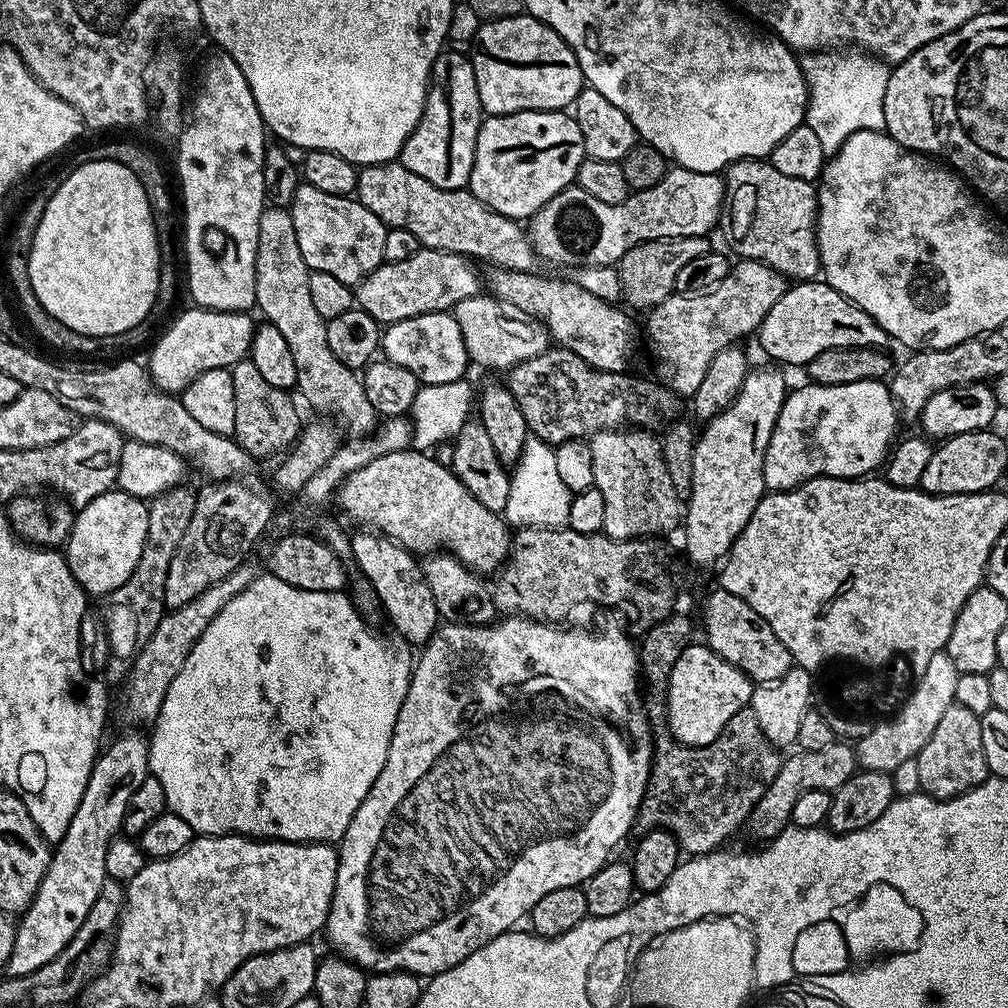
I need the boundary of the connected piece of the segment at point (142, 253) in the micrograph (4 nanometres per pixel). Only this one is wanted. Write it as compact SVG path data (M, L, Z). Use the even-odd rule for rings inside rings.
M102 160L86 162L85 165L75 165L72 170L73 172L60 185L55 185L52 197L48 199L48 205L42 214L42 222L38 222L38 230L34 234L34 242L28 255L30 286L44 311L51 314L58 322L62 322L62 326L66 326L83 336L114 336L119 338L126 330L144 324L148 315L153 315L156 296L160 292L160 266L162 263L160 245L162 240L156 234L156 227L152 221L152 207L146 198L146 190L130 169L113 160Z

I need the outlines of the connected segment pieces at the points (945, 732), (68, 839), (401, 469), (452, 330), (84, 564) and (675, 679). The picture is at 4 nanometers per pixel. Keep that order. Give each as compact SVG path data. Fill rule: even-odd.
M954 703L942 719L934 734L930 734L930 742L922 746L916 755L918 762L918 782L920 792L932 796L936 800L949 800L969 792L979 786L983 780L989 779L985 751L982 750L982 722L981 716L968 710L966 706Z
M128 730L125 736L120 736L112 745L105 747L97 755L96 764L90 774L90 782L86 782L86 790L82 794L82 802L78 802L78 810L74 810L74 818L70 818L70 830L55 845L51 853L48 869L30 902L30 906L19 917L16 925L16 937L14 938L14 954L10 954L6 972L9 977L34 974L46 962L58 958L64 947L78 934L78 926L86 922L86 914L90 914L90 906L94 906L96 899L100 897L100 891L104 881L109 879L106 870L106 852L112 840L124 826L124 815L130 806L130 798L134 798L134 790L142 786L142 782L150 775L148 771L148 745L147 735L139 736L139 731Z
M407 448L376 456L344 480L337 489L336 502L359 527L381 533L413 554L435 554L443 550L458 557L477 574L495 573L508 558L510 528L504 518L483 506L451 469L440 466L433 455L421 449Z
M452 312L422 314L387 325L382 332L382 356L398 366L406 366L406 370L419 376L421 385L463 380L466 376L464 371L470 368L462 330L458 330L458 322Z
M119 490L103 492L77 511L72 533L68 535L66 555L74 578L89 597L107 597L134 574L134 566L138 566L146 542L147 521L147 503Z
M692 642L682 650L670 671L668 686L668 729L687 748L701 748L714 742L726 722L751 705L754 687L752 679L738 666L730 666L707 643L699 643Z

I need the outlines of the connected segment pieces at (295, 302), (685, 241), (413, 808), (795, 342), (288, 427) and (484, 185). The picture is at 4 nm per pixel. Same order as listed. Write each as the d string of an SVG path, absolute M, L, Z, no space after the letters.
M268 206L262 218L258 218L254 290L258 312L264 315L267 323L278 326L282 338L286 338L290 346L290 355L294 357L294 366L298 370L295 391L300 392L299 399L304 399L316 414L335 421L341 433L349 432L347 435L352 438L371 436L378 427L376 411L374 406L370 406L370 398L366 398L363 379L353 369L343 365L330 348L328 321L318 314L314 301L310 299L310 269L298 247L294 218L288 208Z
M683 236L682 238L666 238L651 240L645 244L636 244L618 262L620 287L623 299L629 300L636 308L651 310L661 304L666 297L676 292L676 279L682 270L694 258L706 254L710 250L708 236Z
M500 618L500 619L497 619L497 620L496 620L496 621L495 621L495 622L493 622L493 623L490 623L490 624L458 624L458 623L455 623L455 622L444 622L444 623L441 623L441 624L440 624L440 625L439 625L439 627L437 627L437 629L436 629L436 632L435 632L435 634L434 634L434 635L433 635L433 636L431 636L431 638L429 638L429 640L428 640L428 642L427 642L427 644L425 644L425 645L423 645L423 647L421 647L421 648L420 648L420 649L419 649L419 652L420 652L420 657L418 657L418 658L417 658L417 660L414 660L414 667L413 667L413 668L412 668L412 669L411 669L411 672L410 672L410 683L409 683L409 685L408 685L408 693L407 693L407 694L406 694L406 698L405 698L405 699L404 699L404 701L403 701L403 702L402 702L402 710L398 710L398 722L397 722L397 723L396 723L396 725L395 725L395 726L394 726L394 732L393 732L393 734L392 734L392 737L391 737L391 738L390 738L390 750L389 750L389 751L388 751L388 753L387 753L387 754L386 754L386 766L382 766L382 774L378 774L378 778L377 778L377 779L376 779L376 781L375 781L375 782L374 782L374 786L370 786L370 794L366 794L366 798L365 798L365 799L364 799L364 801L363 801L363 802L362 802L362 803L361 803L361 804L360 804L360 805L359 805L359 806L358 806L358 810L357 810L357 811L356 811L356 813L355 813L355 814L354 814L354 818L353 818L353 819L352 819L352 821L351 821L351 822L350 822L350 826L349 826L349 827L348 827L348 829L347 829L347 830L346 830L346 834L345 834L345 835L344 835L344 839L343 839L343 841L342 841L342 843L341 843L341 844L340 844L340 845L339 845L339 848L338 848L338 855L339 855L339 858L340 858L340 861L339 861L339 862L338 862L338 878L337 878L337 879L336 879L336 885L335 885L335 886L334 886L334 898L333 898L333 899L332 899L332 905L331 905L331 906L330 906L330 914L329 914L329 915L328 915L328 923L327 923L327 925L326 925L326 933L327 933L327 932L328 932L328 940L329 940L329 942L330 942L330 943L332 943L332 948L331 948L331 951L332 951L332 952L333 952L333 953L336 953L336 954L339 954L339 955L341 955L341 956L343 956L343 957L344 957L344 959L345 959L345 960L349 960L349 961L350 961L350 962L354 962L354 963L355 963L355 964L356 964L356 965L358 965L358 966L359 966L359 968L363 968L363 969L364 969L364 971L365 971L365 972L367 972L367 973L369 973L369 974L371 974L371 973L377 973L377 972L411 972L411 973L412 973L412 974L413 974L413 975L415 975L415 976L416 976L416 977L419 977L419 978L431 978L431 977L433 977L433 976L437 976L437 975L438 975L438 973L440 973L440 972L445 972L445 971L446 971L446 970L450 970L450 969L451 969L451 968L453 968L453 967L454 967L454 966L458 966L458 962L462 962L462 958L466 958L466 957L467 957L467 956L469 956L469 955L470 955L470 954L474 954L474 950L478 950L478 949L479 949L479 948L484 948L484 947L485 947L485 946L486 946L486 942L490 942L490 941L491 941L491 940L493 940L493 939L494 939L494 938L498 938L498 937L499 937L499 936L501 936L501 934L503 934L503 933L504 933L504 932L510 932L510 931L513 931L513 929L515 929L515 928L516 928L516 927L517 927L517 925L519 925L519 924L516 924L516 923L518 923L518 922L519 922L519 920L520 920L520 919L522 919L522 920L524 920L524 919L525 919L525 917L527 917L527 916L528 916L528 915L529 915L529 913L530 913L530 912L531 912L531 911L532 911L532 908L533 908L533 907L534 907L534 906L535 906L535 903L536 903L536 902L539 902L539 901L541 901L541 899L542 899L542 898L543 898L543 897L545 897L545 895L546 895L546 894L547 894L547 893L549 893L549 892L550 892L550 890L557 890L557 888L559 888L559 887L574 887L574 886L576 886L576 885L579 885L579 886L580 886L580 885L583 885L583 883L584 883L584 881L585 881L585 880L588 880L588 879L589 879L589 878L591 878L591 877L592 877L592 875L594 875L594 874L595 874L595 873L596 873L596 871L598 871L598 870L599 870L599 868L600 868L600 867L601 867L601 866L603 866L603 864L606 864L606 863L608 863L608 861L609 861L609 859L610 859L610 857L611 857L611 856L612 856L612 855L613 855L613 853L615 853L615 852L612 852L612 851L614 851L614 850L615 850L615 848L616 848L616 847L618 847L618 846L619 846L619 844L620 844L620 839L622 839L622 838L623 838L623 836L624 836L624 835L626 835L626 834L627 834L627 832L628 832L628 831L630 831L630 830L631 830L631 831L633 831L633 828L634 828L634 825L635 825L635 822L636 822L636 811L637 811L637 810L638 810L638 809L639 809L639 808L640 808L640 803L641 803L641 802L642 802L642 798L643 798L643 797L644 797L644 791L645 791L645 790L646 790L646 786L647 786L647 785L648 785L648 776L649 776L649 775L650 775L650 774L651 774L651 773L652 773L652 753L653 753L653 751L654 751L654 749L653 749L653 746L652 746L652 730L651 730L651 728L650 728L650 727L649 727L649 720L648 720L648 719L647 719L647 717L646 717L646 716L645 716L645 712L644 712L644 702L643 702L643 699L642 699L642 680L641 680L641 677L640 677L640 676L639 676L639 675L638 675L638 648L637 648L637 645L636 645L636 644L635 644L635 643L634 643L634 642L633 642L633 645L632 645L632 640L631 640L631 638L630 638L630 637L628 637L628 636L627 636L627 634L626 634L626 633L624 633L624 632L619 632L619 630L618 630L618 629L616 629L616 628L608 628L608 629L606 629L606 630L605 630L605 632L579 632L579 630L578 630L578 629L576 629L576 628L564 628L564 627L568 627L568 626L557 626L557 625L556 625L556 624L555 624L555 623L552 623L552 622L541 622L541 621L538 621L538 620L529 620L529 619L527 619L527 618Z
M819 279L796 282L770 306L770 314L760 323L758 337L769 361L807 366L810 358L822 354L822 350L835 348L883 348L887 349L890 337L866 310L847 300L838 290Z
M250 358L239 360L230 369L234 382L234 410L236 411L236 431L234 439L254 458L276 456L287 453L300 435L302 419L296 409L297 401L291 400L289 393L278 386L270 386L262 373L255 368Z
M567 111L511 112L505 116L485 115L480 122L478 142L474 146L474 166L470 170L467 191L490 210L511 220L524 222L535 216L542 206L546 206L546 202L550 202L554 194L558 194L575 181L578 166L585 159L582 130L578 130L575 115Z

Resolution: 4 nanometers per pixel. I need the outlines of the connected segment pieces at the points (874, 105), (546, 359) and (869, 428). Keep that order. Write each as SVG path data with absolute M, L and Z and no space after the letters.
M813 50L801 55L798 63L804 75L804 81L808 84L808 112L810 113L810 119L807 123L810 126L810 130L814 130L814 134L818 134L822 138L822 150L825 157L830 158L833 156L842 146L842 142L846 142L846 138L850 138L850 134L861 132L862 130L884 131L884 99L886 98L886 82L888 81L890 68L879 56L871 55L863 50Z
M550 346L542 354L514 365L507 373L506 387L522 410L529 433L555 446L567 440L591 438L598 432L621 426L656 430L659 424L667 425L676 416L676 393L655 379L643 380L632 375L591 368L578 354Z
M867 380L866 382L850 382L846 386L822 386L804 382L801 388L796 388L784 397L784 405L778 414L778 422L774 426L774 434L770 434L770 446L766 446L766 458L764 459L764 487L768 492L788 492L791 488L797 488L807 480L815 476L843 476L845 478L864 478L876 467L883 465L890 455L890 449L897 439L896 420L898 421L898 409L895 400L892 399L891 387L884 380Z

